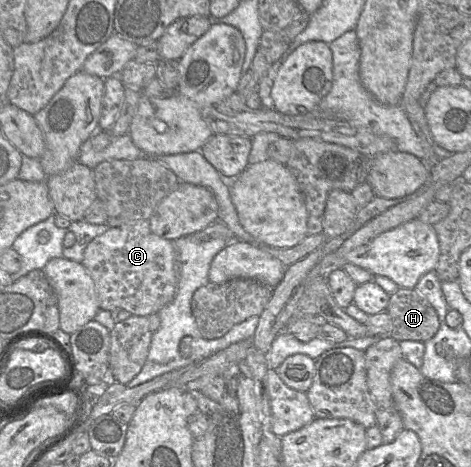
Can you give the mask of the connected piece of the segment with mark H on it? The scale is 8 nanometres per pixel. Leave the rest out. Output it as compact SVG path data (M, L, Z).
M398 288L390 298L386 312L392 320L391 338L426 342L439 329L439 319L431 304L414 288Z

